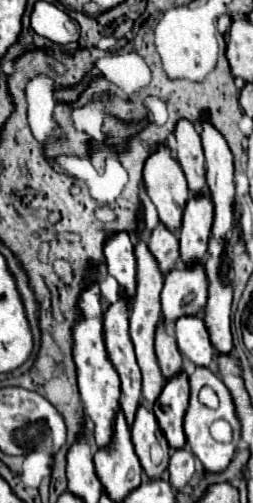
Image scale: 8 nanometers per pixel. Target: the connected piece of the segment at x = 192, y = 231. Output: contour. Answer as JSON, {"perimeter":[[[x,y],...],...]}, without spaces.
{"perimeter":[[[209,194],[191,198],[185,208],[183,226],[179,230],[183,262],[193,262],[193,258],[197,258],[197,262],[203,260],[207,252],[211,224],[213,224],[213,204],[209,200]]]}

